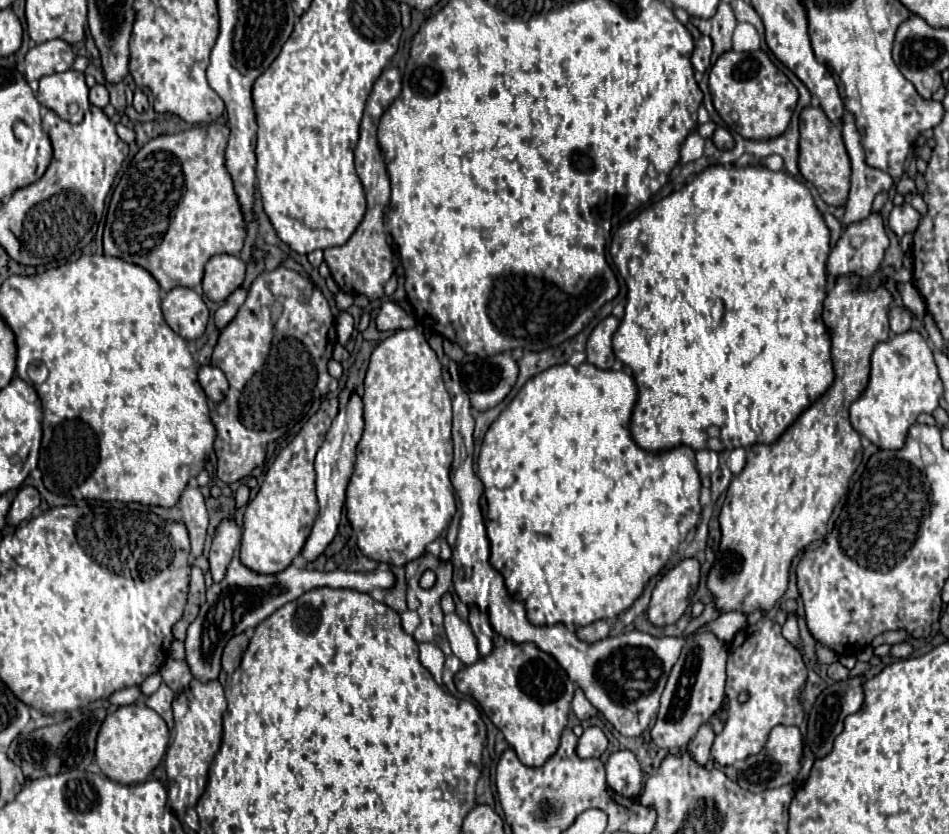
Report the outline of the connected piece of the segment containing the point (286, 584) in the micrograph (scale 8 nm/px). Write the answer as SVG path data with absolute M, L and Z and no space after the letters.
M238 554L232 558L226 576L222 582L214 582L206 592L206 602L200 608L196 620L188 626L186 636L186 662L194 674L194 678L208 682L216 680L220 674L220 656L228 640L236 634L242 634L248 628L256 628L262 620L266 620L274 610L282 608L286 602L302 596L308 590L330 586L330 588L354 588L360 592L370 592L372 588L392 587L396 581L395 575L390 570L376 570L370 574L354 574L344 570L334 572L318 572L318 570L300 570L296 566L288 566L278 574L258 574L246 568Z

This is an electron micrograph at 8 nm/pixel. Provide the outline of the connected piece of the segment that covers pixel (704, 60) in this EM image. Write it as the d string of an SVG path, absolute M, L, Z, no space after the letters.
M702 36L698 42L696 42L696 48L692 52L692 66L694 70L698 72L706 72L710 68L710 56L712 56L712 42L710 38Z

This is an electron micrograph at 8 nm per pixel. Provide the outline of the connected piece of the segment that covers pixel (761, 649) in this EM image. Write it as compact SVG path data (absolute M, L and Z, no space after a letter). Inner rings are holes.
M764 618L750 630L740 630L732 640L732 650L728 658L728 718L720 722L714 714L708 724L716 732L716 740L712 746L712 758L720 766L732 766L738 760L746 760L752 754L758 754L768 734L774 726L800 726L804 712L800 706L800 688L806 682L806 664L802 654L792 648L792 644L782 636L780 624ZM748 690L750 700L746 704L738 704L736 696Z

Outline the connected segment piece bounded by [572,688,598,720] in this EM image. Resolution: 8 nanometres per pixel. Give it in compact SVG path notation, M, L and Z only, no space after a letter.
M578 688L576 694L574 694L572 710L574 710L574 714L576 714L578 720L588 720L588 718L592 718L592 716L598 712L598 710L586 700L586 696L584 696L584 692L582 692L580 688Z

